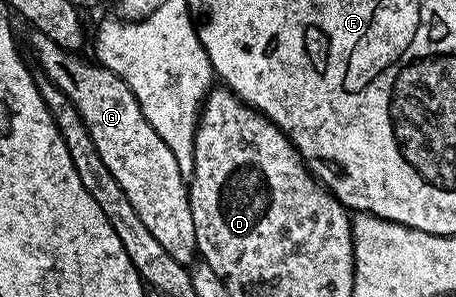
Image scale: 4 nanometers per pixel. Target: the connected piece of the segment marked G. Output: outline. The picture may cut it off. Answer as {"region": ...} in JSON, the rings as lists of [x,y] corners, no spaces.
{"region":[[[33,30],[29,42],[37,53],[37,62],[41,65],[44,77],[67,96],[67,100],[79,112],[103,164],[119,180],[119,188],[127,192],[127,200],[139,212],[139,220],[163,248],[179,264],[189,266],[198,257],[195,240],[195,220],[191,220],[189,187],[186,175],[181,173],[171,148],[159,140],[159,132],[147,124],[139,100],[127,88],[127,84],[118,74],[111,72],[96,61],[84,62],[80,53],[65,50],[55,40],[43,36],[43,32]]]}

